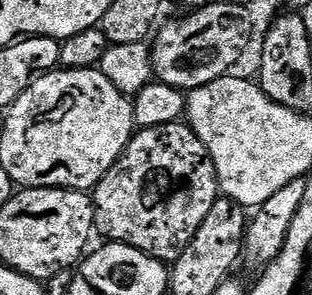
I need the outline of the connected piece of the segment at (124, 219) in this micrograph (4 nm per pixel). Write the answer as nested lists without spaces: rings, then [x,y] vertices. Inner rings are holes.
[[[178,120],[168,122],[165,126],[138,129],[129,139],[119,160],[92,191],[91,197],[95,207],[96,229],[102,230],[106,239],[133,246],[163,263],[172,264],[184,252],[187,244],[191,244],[203,220],[207,220],[207,212],[211,212],[211,208],[217,203],[219,187],[215,164],[207,148],[184,121]]]

